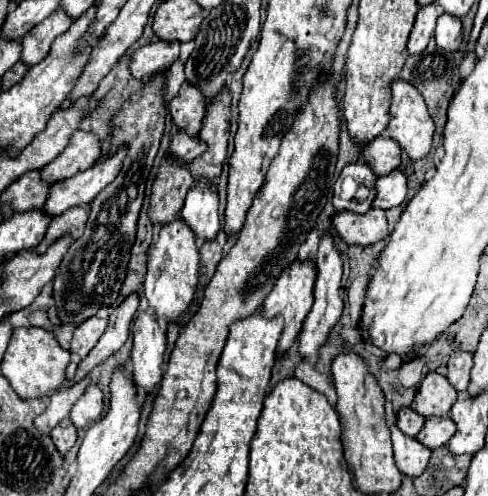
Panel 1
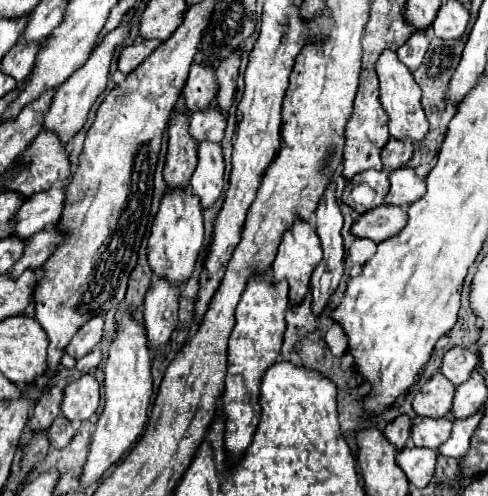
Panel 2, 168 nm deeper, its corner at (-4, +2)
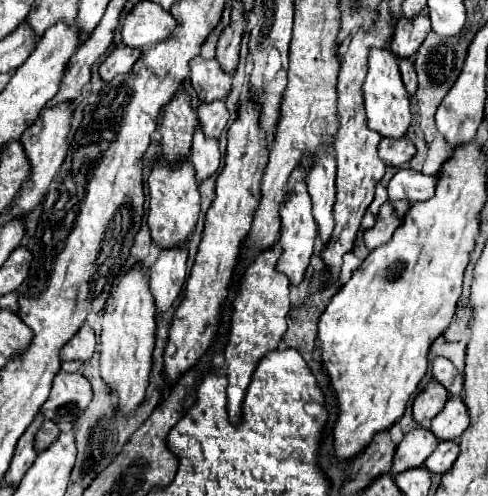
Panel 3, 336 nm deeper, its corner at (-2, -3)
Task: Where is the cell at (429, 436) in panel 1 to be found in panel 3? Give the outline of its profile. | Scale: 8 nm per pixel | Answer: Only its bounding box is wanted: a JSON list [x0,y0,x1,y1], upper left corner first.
[392,427,440,475]

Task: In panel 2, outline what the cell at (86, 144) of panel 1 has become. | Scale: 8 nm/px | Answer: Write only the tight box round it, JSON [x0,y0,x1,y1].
[4,130,72,198]

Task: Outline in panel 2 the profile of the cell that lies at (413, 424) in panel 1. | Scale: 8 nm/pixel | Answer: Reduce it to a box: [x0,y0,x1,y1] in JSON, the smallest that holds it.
[384,414,412,450]

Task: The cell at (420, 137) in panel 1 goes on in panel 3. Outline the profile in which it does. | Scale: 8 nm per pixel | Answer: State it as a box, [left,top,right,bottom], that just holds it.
[362,47,412,139]

